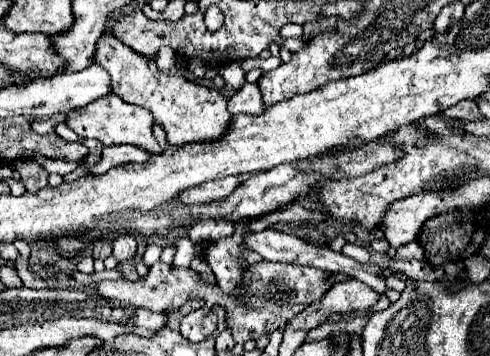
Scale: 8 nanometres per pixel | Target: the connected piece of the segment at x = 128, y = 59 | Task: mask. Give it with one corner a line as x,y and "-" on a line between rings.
105,32
97,40
93,62
101,64
109,72
111,92
129,104
147,108
153,114
155,124
165,130
167,142
173,146
181,146
187,142
209,142
213,138
219,138
229,124
231,114
227,112
227,100
217,88
195,84
181,74
159,72
155,60
133,52
113,34

